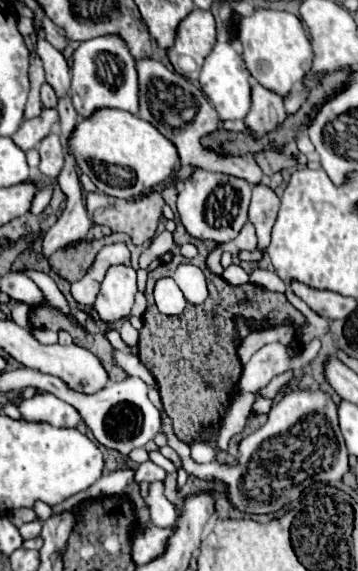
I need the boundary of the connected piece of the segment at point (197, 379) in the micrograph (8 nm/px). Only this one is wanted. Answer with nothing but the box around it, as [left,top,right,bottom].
[138,261,304,443]

